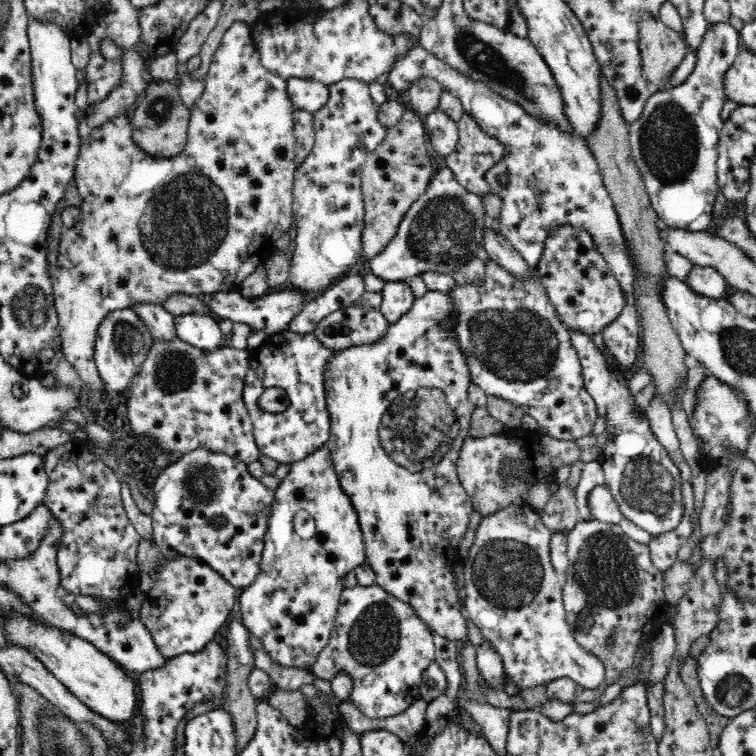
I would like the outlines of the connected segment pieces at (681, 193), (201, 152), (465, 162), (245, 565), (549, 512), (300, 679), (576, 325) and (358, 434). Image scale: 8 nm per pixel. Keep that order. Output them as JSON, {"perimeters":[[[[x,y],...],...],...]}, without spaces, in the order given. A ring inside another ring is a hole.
{"perimeters":[[[[729,22],[710,24],[700,48],[694,50],[698,60],[692,74],[678,86],[665,91],[653,91],[644,106],[642,116],[629,126],[632,156],[645,182],[652,208],[664,227],[690,232],[708,231],[716,219],[713,216],[713,206],[720,189],[716,174],[717,144],[719,132],[725,123],[720,119],[720,110],[728,99],[724,77],[743,48],[740,47],[740,42],[739,31]]],[[[244,21],[235,22],[223,34],[220,46],[212,57],[209,71],[205,80],[202,94],[195,100],[188,120],[188,138],[184,150],[170,158],[151,157],[142,153],[138,145],[132,141],[132,125],[124,114],[114,117],[102,126],[95,128],[82,140],[80,154],[77,160],[74,181],[81,196],[82,220],[74,226],[62,230],[58,238],[59,254],[57,256],[56,269],[52,272],[53,304],[56,312],[59,332],[61,336],[62,352],[65,359],[78,371],[84,384],[90,390],[105,389],[104,381],[98,375],[98,369],[94,364],[94,344],[96,342],[97,327],[100,322],[113,310],[128,308],[138,302],[154,302],[162,305],[164,300],[172,294],[198,296],[213,293],[241,293],[244,280],[262,264],[274,255],[277,247],[276,240],[292,228],[294,224],[294,211],[292,208],[292,190],[295,178],[296,166],[294,160],[296,139],[293,131],[294,117],[292,99],[287,93],[287,80],[266,70],[260,63],[256,46],[250,34],[250,25]]],[[[464,114],[457,122],[459,139],[452,154],[445,156],[447,167],[455,174],[456,180],[466,190],[484,195],[491,192],[490,185],[485,179],[486,173],[504,156],[504,145],[494,137],[484,133],[470,115]]],[[[196,449],[188,454],[183,454],[180,460],[174,461],[167,469],[164,469],[159,477],[155,480],[154,485],[154,503],[153,510],[151,512],[152,524],[153,524],[153,539],[157,544],[157,547],[160,549],[162,554],[172,557],[174,554],[187,554],[188,556],[194,556],[199,558],[201,561],[204,561],[208,566],[211,566],[217,573],[220,573],[226,580],[236,588],[245,589],[247,586],[250,586],[256,575],[259,573],[260,558],[263,552],[264,546],[264,536],[266,535],[268,529],[268,517],[271,515],[272,502],[274,501],[274,490],[270,489],[262,482],[260,479],[254,478],[246,471],[246,463],[242,463],[228,455],[214,454],[212,451],[207,451],[206,449]],[[216,514],[221,514],[222,516],[227,517],[227,523],[220,528],[220,530],[215,530],[212,526],[208,525],[209,519]]],[[[566,483],[559,485],[544,509],[538,513],[553,534],[567,535],[581,520],[575,493],[568,489]]],[[[253,649],[255,666],[270,677],[274,686],[282,690],[299,690],[304,684],[311,684],[313,673],[307,669],[286,668],[278,664],[266,651]]],[[[570,225],[555,227],[544,240],[544,251],[535,269],[558,317],[576,331],[590,336],[600,333],[624,308],[622,286],[596,249],[593,236],[584,229]]],[[[428,291],[422,298],[415,300],[409,312],[396,324],[392,324],[388,328],[387,334],[384,334],[384,337],[380,338],[378,342],[334,350],[332,356],[327,360],[327,365],[324,366],[326,409],[330,415],[330,436],[324,447],[330,451],[331,461],[338,473],[341,487],[347,493],[348,498],[351,498],[358,513],[367,562],[376,574],[374,584],[380,585],[392,596],[410,604],[432,633],[460,644],[467,638],[468,630],[466,629],[466,618],[464,618],[465,611],[460,609],[460,596],[454,585],[454,576],[462,567],[463,558],[459,553],[459,542],[464,534],[467,534],[473,504],[466,489],[460,484],[460,479],[456,474],[456,464],[464,439],[469,436],[468,428],[475,406],[468,399],[468,388],[472,384],[471,374],[466,357],[462,354],[457,341],[455,320],[456,311],[452,296],[439,291]]]]}

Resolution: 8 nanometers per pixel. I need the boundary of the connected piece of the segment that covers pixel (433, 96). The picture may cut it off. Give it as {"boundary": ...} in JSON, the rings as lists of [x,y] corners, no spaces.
{"boundary":[[[422,77],[407,90],[408,102],[416,110],[416,114],[424,120],[429,114],[439,109],[439,98],[442,94],[440,83],[434,78]]]}

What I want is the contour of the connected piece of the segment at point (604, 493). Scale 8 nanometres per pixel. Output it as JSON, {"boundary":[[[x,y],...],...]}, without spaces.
{"boundary":[[[605,484],[594,486],[588,492],[586,501],[588,501],[588,509],[590,509],[592,520],[603,522],[606,525],[618,525],[624,517],[614,495]]]}

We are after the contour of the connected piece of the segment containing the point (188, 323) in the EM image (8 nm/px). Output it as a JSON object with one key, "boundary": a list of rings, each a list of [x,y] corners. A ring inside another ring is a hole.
{"boundary":[[[182,314],[175,317],[177,337],[201,348],[214,351],[226,344],[227,336],[220,330],[219,322],[210,315]]]}

